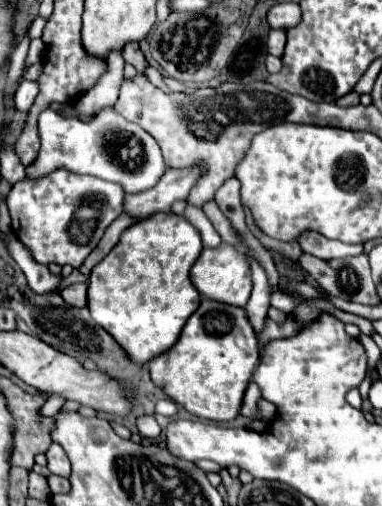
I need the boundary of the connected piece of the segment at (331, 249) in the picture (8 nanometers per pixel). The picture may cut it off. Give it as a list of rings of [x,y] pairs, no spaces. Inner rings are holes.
[[[304,231],[298,237],[298,243],[302,247],[304,253],[316,255],[320,259],[336,259],[336,257],[344,257],[344,255],[358,255],[362,253],[364,245],[356,243],[356,245],[348,245],[336,239],[328,239],[316,231]]]

